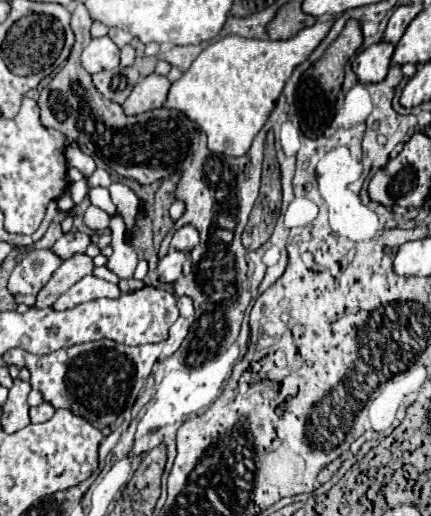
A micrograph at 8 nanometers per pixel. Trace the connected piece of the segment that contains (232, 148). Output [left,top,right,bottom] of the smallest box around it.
[164,18,336,158]

